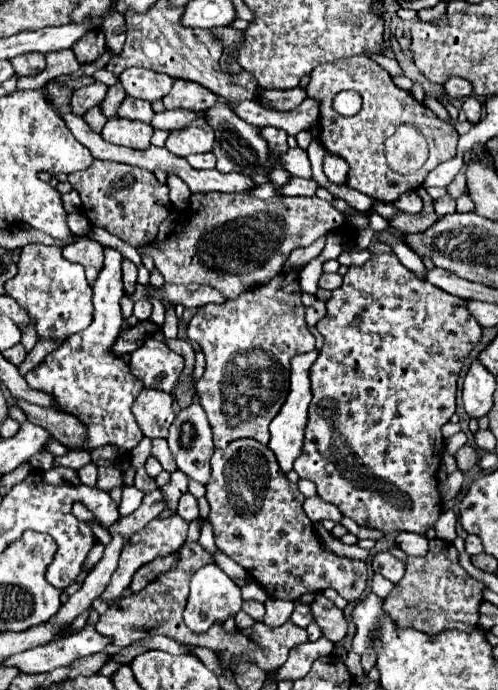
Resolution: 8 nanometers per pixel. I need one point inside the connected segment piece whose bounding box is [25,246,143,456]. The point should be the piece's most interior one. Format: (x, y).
(83, 376)

